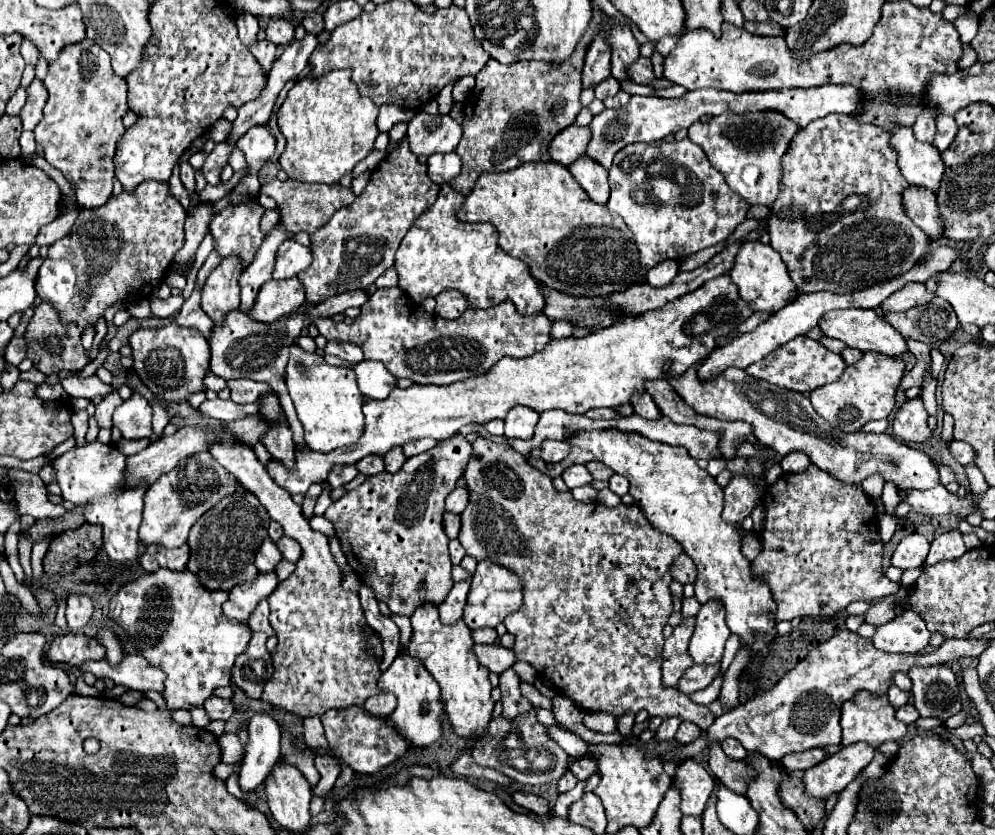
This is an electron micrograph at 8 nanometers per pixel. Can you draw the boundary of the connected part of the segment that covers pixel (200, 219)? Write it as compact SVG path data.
M198 203L192 211L188 211L188 219L185 221L185 243L184 247L178 251L176 259L178 263L186 263L190 257L194 257L200 241L204 239L210 221L214 219L214 203Z

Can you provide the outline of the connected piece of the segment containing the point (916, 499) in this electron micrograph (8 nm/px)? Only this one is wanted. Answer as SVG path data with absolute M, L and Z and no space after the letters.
M934 487L928 491L904 491L904 495L900 495L904 503L908 503L912 507L912 511L922 513L922 515L946 515L946 513L954 513L958 517L966 517L972 511L974 505L974 497L956 497L952 493L946 491L946 487Z

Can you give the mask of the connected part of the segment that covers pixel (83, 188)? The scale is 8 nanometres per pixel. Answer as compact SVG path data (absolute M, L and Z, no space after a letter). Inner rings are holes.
M84 39L80 43L64 47L60 57L48 67L44 87L48 87L48 103L44 107L44 119L34 129L34 139L44 149L44 159L52 167L60 169L64 177L72 183L78 205L88 209L100 207L112 197L116 145L126 131L122 117L128 113L128 85L124 83L124 77L118 77L112 71L104 49L90 39Z

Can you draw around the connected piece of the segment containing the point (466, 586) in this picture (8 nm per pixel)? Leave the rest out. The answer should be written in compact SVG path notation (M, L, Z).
M470 579L454 583L452 591L448 593L448 597L444 599L444 603L440 603L440 621L442 623L454 623L462 617L462 609L466 605L466 597L470 591Z

